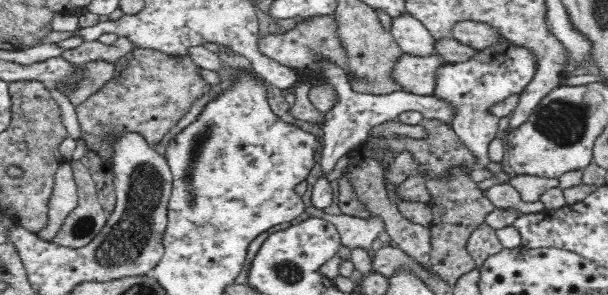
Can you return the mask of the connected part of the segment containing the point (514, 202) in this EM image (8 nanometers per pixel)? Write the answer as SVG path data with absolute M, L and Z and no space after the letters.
M509 182L491 184L486 190L482 190L482 193L497 209L517 209L524 214L545 212L546 210L540 200L529 202L529 204L523 202L518 190Z

